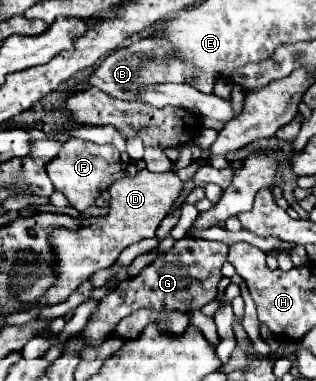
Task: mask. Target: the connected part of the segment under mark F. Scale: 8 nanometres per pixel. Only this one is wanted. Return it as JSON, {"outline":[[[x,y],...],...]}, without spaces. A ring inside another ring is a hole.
{"outline":[[[71,138],[63,144],[57,158],[47,164],[47,174],[49,174],[55,190],[63,192],[75,210],[83,212],[85,208],[97,204],[97,200],[101,196],[101,180],[105,176],[119,174],[121,168],[123,168],[123,160],[121,160],[121,154],[117,148],[99,146],[99,144],[93,144],[87,140]]]}

